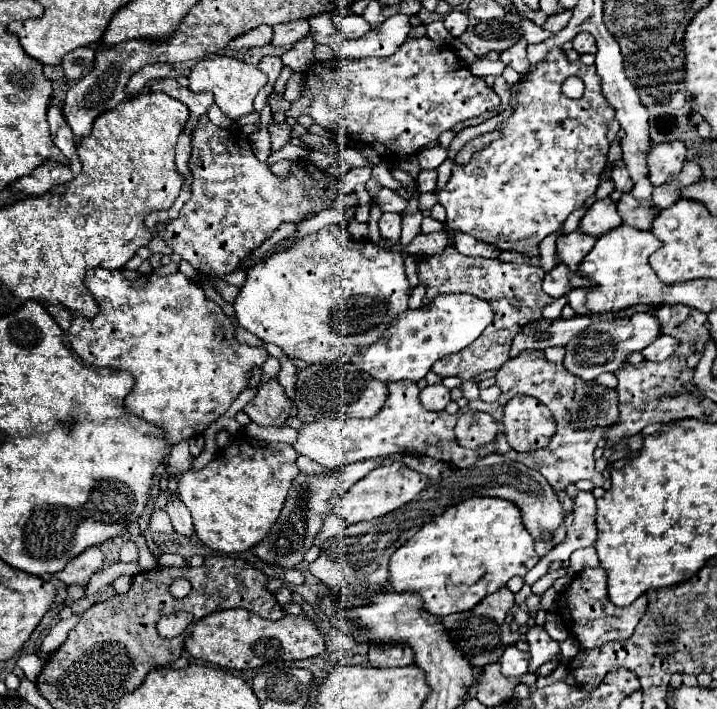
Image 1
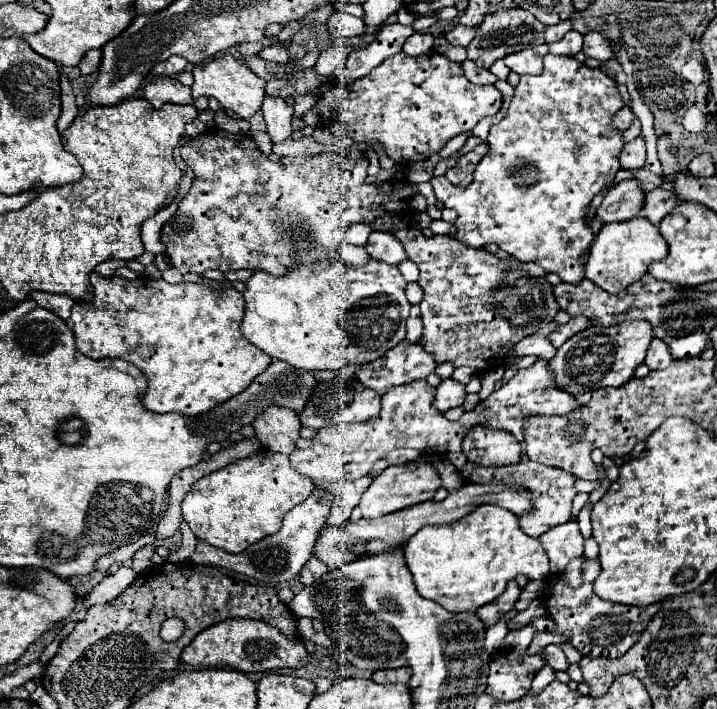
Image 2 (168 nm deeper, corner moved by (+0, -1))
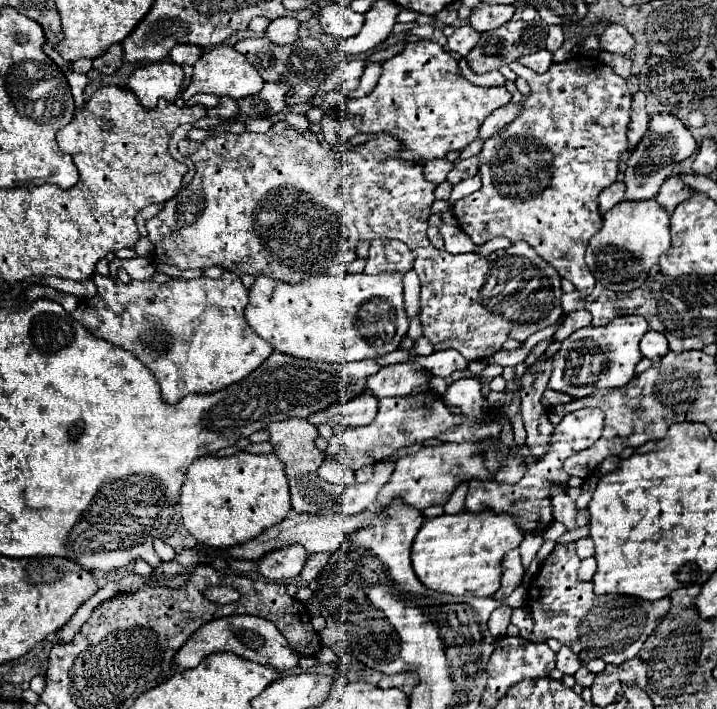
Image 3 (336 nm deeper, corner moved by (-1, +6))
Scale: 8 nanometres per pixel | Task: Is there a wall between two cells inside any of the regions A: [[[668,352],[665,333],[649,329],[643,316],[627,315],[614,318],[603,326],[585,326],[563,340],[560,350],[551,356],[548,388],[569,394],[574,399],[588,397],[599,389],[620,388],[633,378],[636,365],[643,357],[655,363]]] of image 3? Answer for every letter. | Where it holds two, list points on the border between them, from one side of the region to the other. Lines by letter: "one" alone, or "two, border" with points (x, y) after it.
A: two, border (648, 328), (638, 344), (640, 353), (643, 356)

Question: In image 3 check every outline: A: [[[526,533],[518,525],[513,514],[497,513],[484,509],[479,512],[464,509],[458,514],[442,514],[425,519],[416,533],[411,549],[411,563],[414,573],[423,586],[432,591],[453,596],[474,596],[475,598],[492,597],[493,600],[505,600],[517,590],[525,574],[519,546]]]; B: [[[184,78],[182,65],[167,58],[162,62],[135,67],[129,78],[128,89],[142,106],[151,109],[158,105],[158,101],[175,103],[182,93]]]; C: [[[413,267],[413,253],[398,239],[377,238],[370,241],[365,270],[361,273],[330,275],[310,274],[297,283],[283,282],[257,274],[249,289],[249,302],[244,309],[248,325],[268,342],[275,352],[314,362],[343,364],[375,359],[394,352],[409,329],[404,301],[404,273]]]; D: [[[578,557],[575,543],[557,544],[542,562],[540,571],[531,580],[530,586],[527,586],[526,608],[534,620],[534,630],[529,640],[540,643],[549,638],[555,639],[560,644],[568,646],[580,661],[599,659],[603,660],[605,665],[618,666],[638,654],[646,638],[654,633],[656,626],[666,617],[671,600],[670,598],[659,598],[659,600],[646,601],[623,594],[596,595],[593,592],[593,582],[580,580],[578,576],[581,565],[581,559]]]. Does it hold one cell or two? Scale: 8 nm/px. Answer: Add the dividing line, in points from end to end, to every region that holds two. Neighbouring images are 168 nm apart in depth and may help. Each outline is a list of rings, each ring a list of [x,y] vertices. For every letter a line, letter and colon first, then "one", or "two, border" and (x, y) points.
A: two, border (517, 550), (512, 550), (502, 560), (500, 584), (492, 596)
B: one
C: two, border (363, 272), (380, 273), (386, 270), (397, 270), (403, 273)
D: one

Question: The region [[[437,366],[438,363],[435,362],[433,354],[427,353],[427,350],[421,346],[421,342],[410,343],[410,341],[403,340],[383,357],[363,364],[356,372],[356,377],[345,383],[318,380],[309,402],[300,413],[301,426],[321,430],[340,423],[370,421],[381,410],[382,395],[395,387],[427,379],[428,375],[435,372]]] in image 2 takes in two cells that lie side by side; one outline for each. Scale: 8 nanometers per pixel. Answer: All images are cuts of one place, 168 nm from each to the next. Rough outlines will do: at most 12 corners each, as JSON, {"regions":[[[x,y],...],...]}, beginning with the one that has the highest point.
{"regions":[[[403,340],[355,378],[382,396],[427,379],[437,366],[421,342]],[[356,378],[318,380],[300,413],[321,430],[378,415],[381,396]]]}

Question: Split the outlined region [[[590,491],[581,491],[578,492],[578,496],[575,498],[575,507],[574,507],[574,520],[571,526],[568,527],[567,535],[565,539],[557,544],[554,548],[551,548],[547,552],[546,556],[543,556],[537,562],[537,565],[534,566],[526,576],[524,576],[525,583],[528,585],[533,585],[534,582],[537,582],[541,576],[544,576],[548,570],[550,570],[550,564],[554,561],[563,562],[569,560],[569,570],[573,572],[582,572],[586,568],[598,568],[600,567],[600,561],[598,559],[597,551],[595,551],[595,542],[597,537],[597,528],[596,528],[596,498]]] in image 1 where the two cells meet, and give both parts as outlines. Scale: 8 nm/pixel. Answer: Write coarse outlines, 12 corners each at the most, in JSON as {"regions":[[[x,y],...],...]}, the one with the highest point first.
{"regions":[[[578,492],[575,517],[565,539],[524,576],[533,585],[554,561],[595,544],[596,498]],[[594,545],[575,550],[568,567],[576,573],[600,567]]]}

